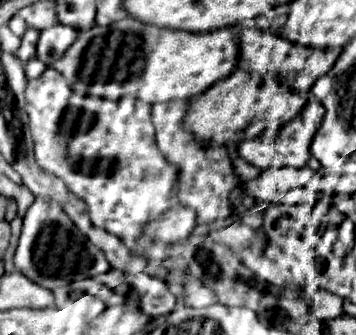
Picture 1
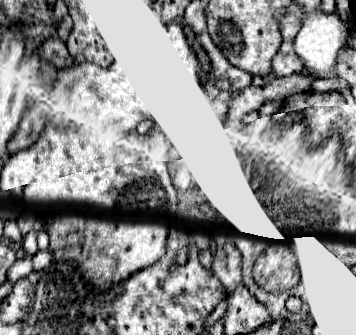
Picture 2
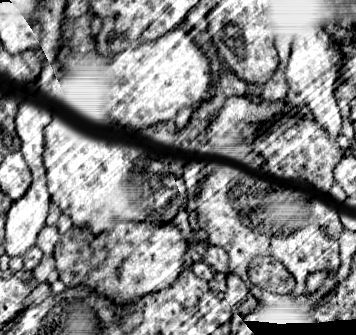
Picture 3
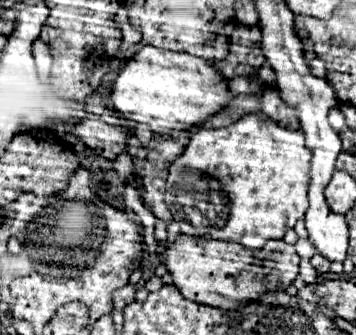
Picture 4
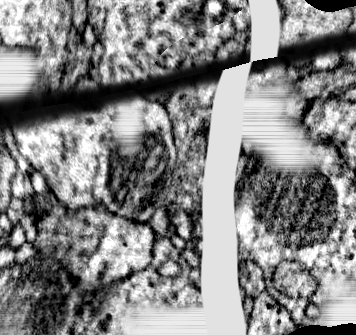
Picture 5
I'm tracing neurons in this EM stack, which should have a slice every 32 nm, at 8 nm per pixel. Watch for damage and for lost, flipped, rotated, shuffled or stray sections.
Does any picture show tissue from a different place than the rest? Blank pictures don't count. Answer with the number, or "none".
1

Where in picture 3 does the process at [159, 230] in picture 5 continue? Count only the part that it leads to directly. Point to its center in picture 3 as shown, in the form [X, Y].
[182, 221]

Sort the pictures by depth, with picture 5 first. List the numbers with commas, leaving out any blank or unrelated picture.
5, 2, 3, 4

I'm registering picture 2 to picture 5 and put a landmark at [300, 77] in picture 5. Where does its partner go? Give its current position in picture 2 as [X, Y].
[269, 84]

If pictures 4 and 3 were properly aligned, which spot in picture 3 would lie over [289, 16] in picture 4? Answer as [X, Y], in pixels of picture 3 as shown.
[32, 15]

